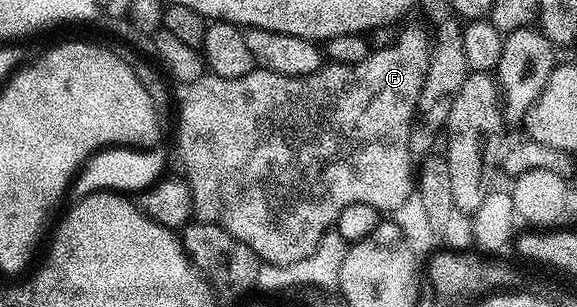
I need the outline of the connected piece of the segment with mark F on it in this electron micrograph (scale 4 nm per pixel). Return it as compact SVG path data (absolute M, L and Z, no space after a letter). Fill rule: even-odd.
M423 28L421 29L401 32L394 44L369 52L368 57L362 59L362 63L328 63L309 77L287 77L269 69L254 67L238 79L205 75L199 77L193 85L187 86L183 90L184 98L180 101L180 126L176 129L176 149L180 152L181 163L184 164L183 176L192 191L192 212L195 220L222 227L222 231L230 231L230 235L246 243L246 247L250 247L250 251L254 251L254 255L259 257L261 262L286 267L290 263L298 263L298 259L306 259L306 255L310 255L310 251L318 247L322 235L335 226L338 215L342 215L342 211L345 207L350 207L350 203L370 203L370 207L381 211L402 208L407 203L408 196L412 197L414 193L414 154L410 147L410 127L416 116L418 95L422 91L428 66L430 37Z

